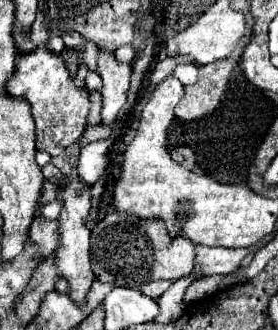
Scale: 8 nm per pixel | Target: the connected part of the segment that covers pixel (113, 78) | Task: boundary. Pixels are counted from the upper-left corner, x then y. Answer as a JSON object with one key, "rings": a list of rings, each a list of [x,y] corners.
{"rings":[[[99,51],[97,59],[97,73],[103,79],[103,125],[109,125],[115,121],[117,113],[127,101],[127,89],[129,89],[129,77],[131,67],[127,63],[119,63],[115,59],[115,53],[111,51]]]}

